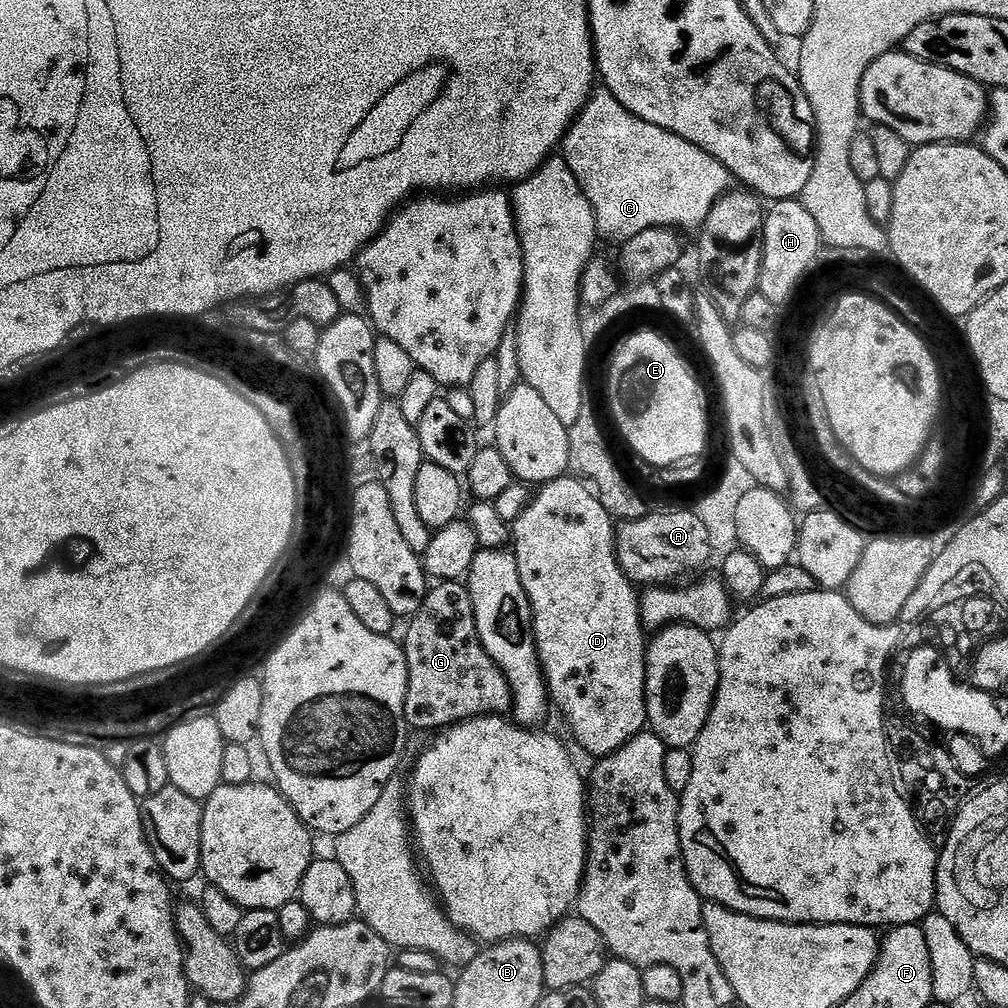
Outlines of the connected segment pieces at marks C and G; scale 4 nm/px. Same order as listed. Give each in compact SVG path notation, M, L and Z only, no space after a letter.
M606 90L593 91L588 104L572 121L571 128L564 136L562 158L570 166L578 186L586 194L594 210L596 230L608 240L627 242L633 240L644 230L651 228L699 229L710 214L714 202L719 196L729 191L730 173L724 164L718 162L706 150L686 142L681 136L670 134L626 110L614 94Z
M440 582L429 587L428 597L407 621L408 633L402 639L404 657L408 667L408 685L406 686L406 706L404 717L409 729L420 732L439 733L464 720L473 720L479 716L507 717L512 711L512 691L506 674L486 654L482 638L478 638L478 626L474 622L474 606L467 587L460 582Z

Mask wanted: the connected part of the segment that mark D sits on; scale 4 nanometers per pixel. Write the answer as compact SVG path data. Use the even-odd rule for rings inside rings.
M565 474L549 484L539 485L538 491L531 497L524 512L510 528L510 544L516 554L518 562L518 574L522 578L522 586L526 590L526 598L532 607L532 637L536 639L536 653L540 659L540 668L544 671L544 682L548 687L549 701L558 711L564 715L576 744L584 752L589 752L595 758L603 758L614 754L626 742L630 742L640 732L645 731L648 723L648 707L646 706L646 658L648 657L648 645L646 643L645 625L640 619L640 596L637 585L629 580L626 573L620 568L616 557L616 529L614 518L602 506L602 502L596 497L595 492L582 480L577 480L571 474Z

